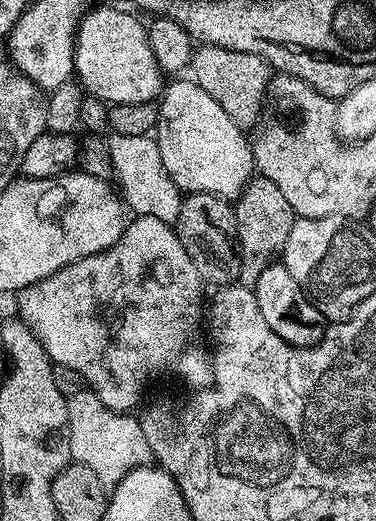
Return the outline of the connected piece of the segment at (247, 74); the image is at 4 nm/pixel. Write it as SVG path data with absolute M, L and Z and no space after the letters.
M201 45L194 50L187 71L192 82L197 83L203 93L208 93L219 104L219 109L223 109L223 113L227 113L227 117L231 117L238 127L248 129L253 122L258 122L271 78L270 68L260 57L235 49Z

